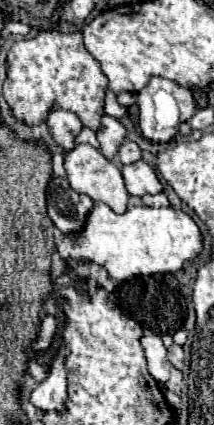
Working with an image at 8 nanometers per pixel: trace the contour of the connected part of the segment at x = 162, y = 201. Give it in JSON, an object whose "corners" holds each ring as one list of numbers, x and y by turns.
{"corners":[[156,193,156,195,144,195,142,203,146,207,168,207,168,199,164,193]]}

